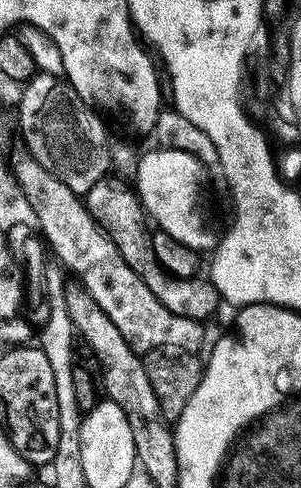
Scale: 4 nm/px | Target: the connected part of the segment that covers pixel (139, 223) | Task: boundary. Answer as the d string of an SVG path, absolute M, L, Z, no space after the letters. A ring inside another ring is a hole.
M107 174L92 190L84 194L86 209L92 214L94 223L109 236L111 242L120 250L124 262L136 270L136 274L156 294L156 298L172 314L180 314L184 318L209 321L210 316L220 305L220 297L216 286L209 278L191 278L188 276L172 276L165 272L150 249L151 233L146 232L148 217L143 209L142 201L138 199L137 191L125 179L114 174Z

